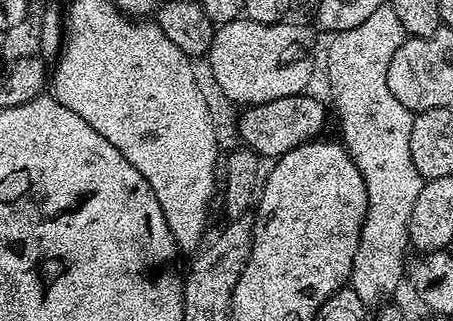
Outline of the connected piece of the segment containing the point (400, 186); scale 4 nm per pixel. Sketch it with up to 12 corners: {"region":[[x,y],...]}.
{"region":[[328,39],[339,135],[367,187],[351,287],[403,281],[426,178],[415,114],[387,87],[391,54]]}

